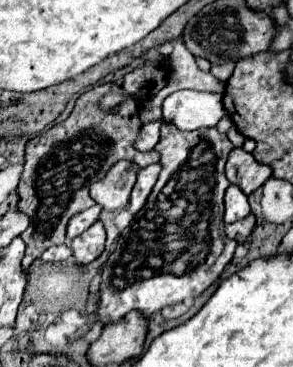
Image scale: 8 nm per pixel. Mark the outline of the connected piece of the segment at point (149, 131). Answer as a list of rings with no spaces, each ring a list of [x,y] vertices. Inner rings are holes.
[[[161,118],[158,121],[153,121],[141,128],[141,133],[135,142],[135,148],[139,151],[149,151],[154,149],[160,139],[160,127],[164,123]]]

